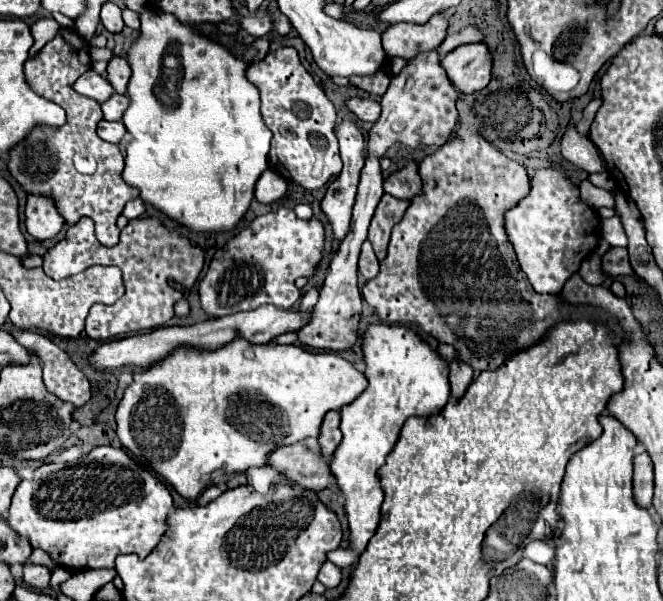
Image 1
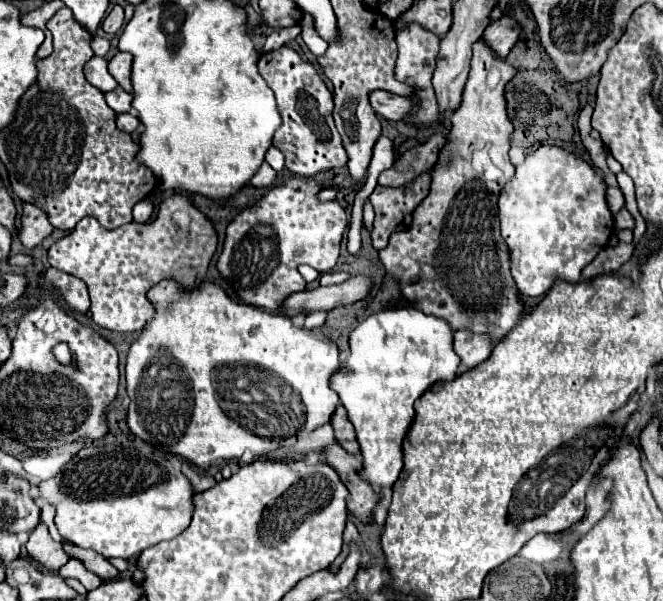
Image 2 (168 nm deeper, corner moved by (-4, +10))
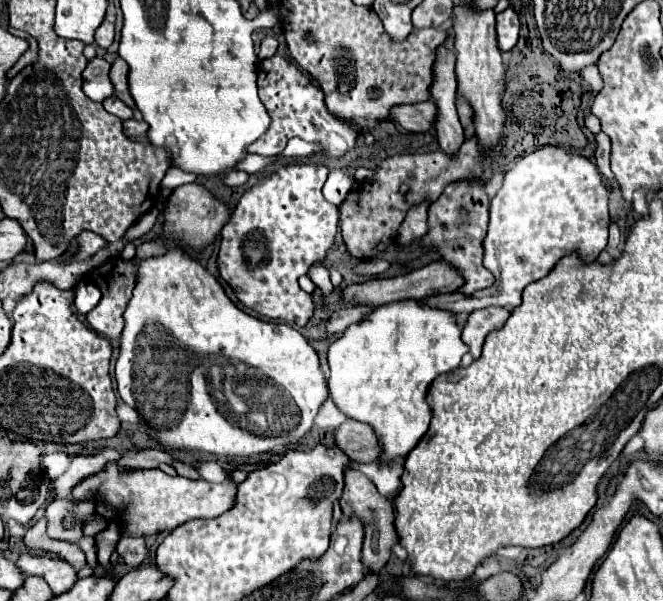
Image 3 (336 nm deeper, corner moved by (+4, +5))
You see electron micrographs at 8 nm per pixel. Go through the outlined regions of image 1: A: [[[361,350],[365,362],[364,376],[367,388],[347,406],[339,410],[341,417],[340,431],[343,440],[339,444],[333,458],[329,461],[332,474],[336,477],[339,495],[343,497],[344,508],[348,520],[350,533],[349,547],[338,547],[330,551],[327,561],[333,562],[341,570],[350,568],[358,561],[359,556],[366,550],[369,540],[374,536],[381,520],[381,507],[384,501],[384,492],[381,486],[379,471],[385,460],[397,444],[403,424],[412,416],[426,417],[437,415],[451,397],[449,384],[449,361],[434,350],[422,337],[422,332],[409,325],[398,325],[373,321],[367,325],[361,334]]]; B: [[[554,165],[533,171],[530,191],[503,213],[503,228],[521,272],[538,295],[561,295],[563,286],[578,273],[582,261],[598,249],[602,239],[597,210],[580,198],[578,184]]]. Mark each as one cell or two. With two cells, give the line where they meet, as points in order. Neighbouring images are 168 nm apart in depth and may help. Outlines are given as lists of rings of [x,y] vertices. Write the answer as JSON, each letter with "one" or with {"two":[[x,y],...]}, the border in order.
{"A":"one","B":"one"}

